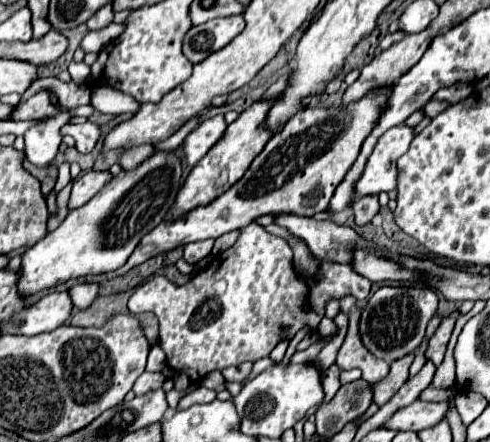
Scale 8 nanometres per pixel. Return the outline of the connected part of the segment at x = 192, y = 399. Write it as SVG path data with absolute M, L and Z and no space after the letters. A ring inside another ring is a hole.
M197 387L195 391L191 391L191 393L187 393L187 395L181 397L181 401L177 403L175 411L187 409L187 407L191 407L191 405L195 405L195 403L209 403L209 401L215 399L215 397L217 397L217 391L207 389L207 387Z

